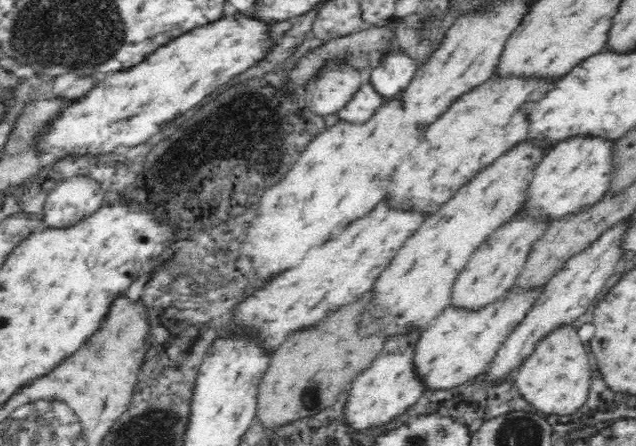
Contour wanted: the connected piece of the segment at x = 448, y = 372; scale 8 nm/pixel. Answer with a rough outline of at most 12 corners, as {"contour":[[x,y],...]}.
{"contour":[[540,290],[475,314],[449,306],[419,332],[427,390],[479,376]]}

